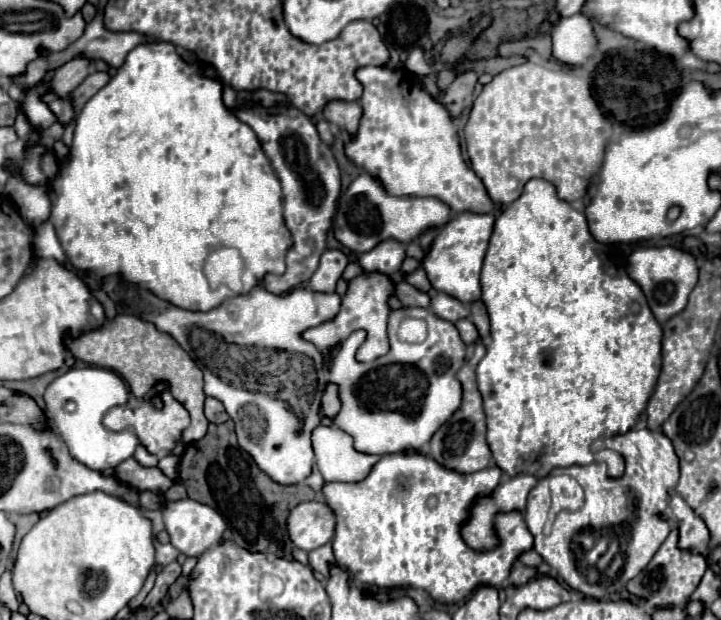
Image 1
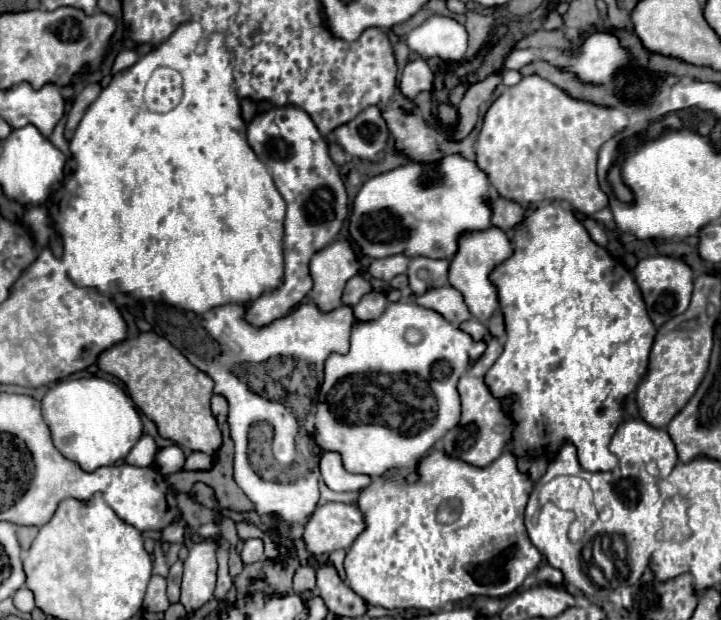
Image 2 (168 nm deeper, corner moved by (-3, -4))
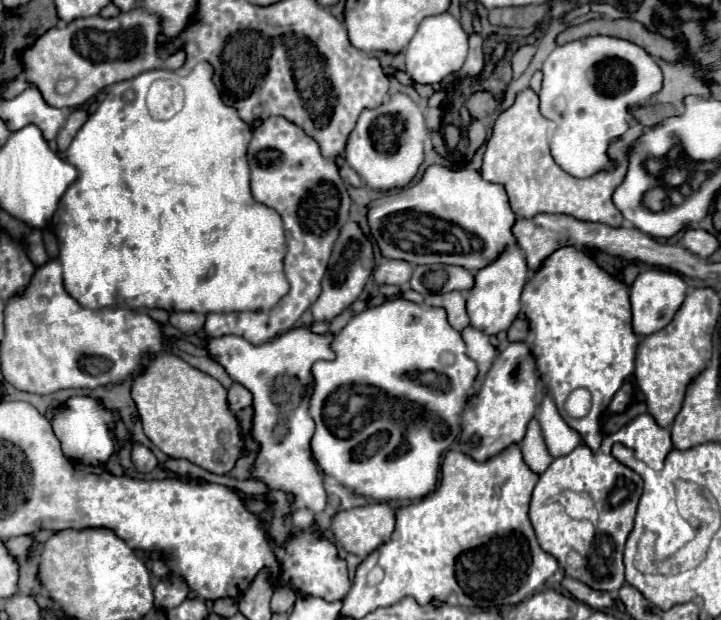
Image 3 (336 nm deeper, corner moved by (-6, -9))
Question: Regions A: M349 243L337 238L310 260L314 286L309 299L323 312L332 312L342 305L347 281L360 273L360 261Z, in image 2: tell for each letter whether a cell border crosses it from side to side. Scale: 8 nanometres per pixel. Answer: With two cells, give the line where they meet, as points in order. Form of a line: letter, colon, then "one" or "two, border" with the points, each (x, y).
A: one

